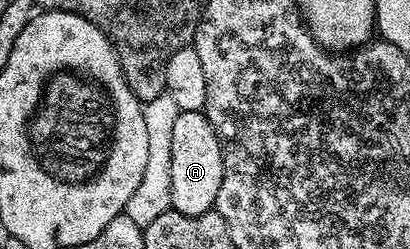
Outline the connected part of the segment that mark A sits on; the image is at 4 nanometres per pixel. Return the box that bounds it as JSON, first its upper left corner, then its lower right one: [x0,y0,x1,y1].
[172,111,224,216]

